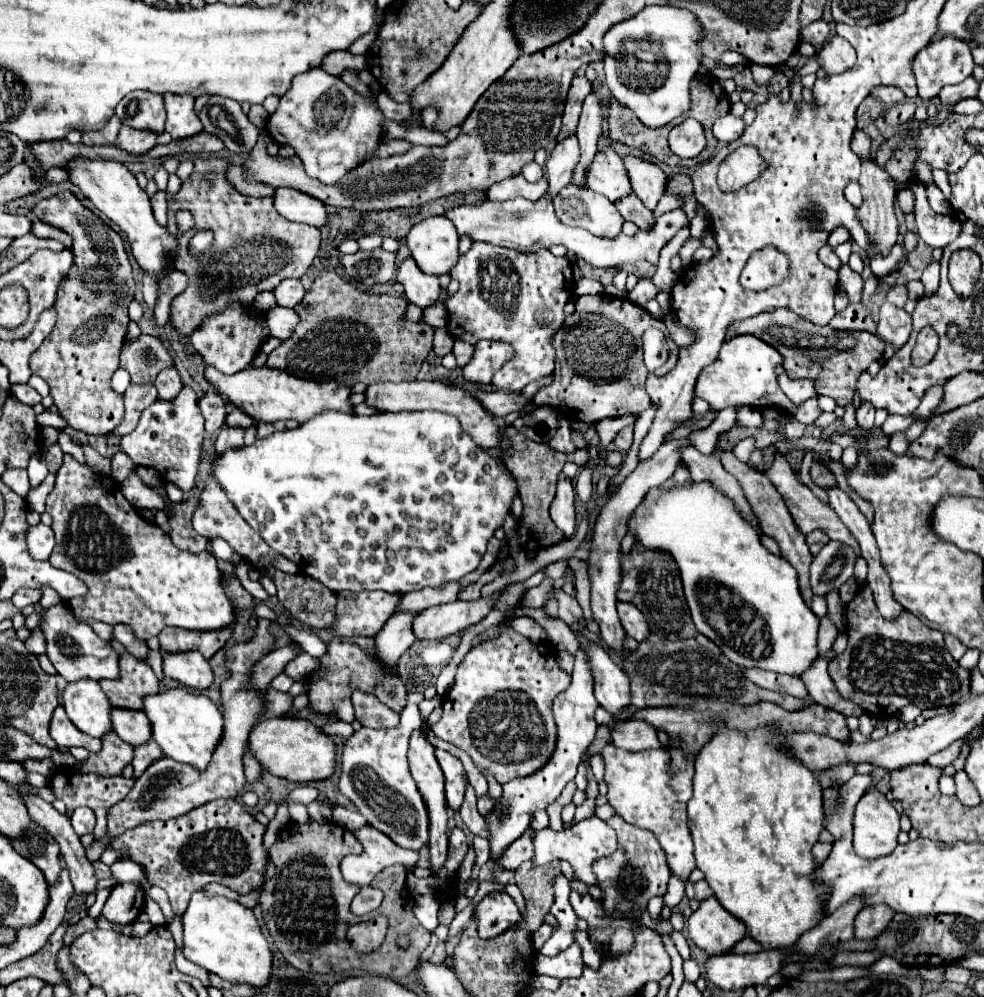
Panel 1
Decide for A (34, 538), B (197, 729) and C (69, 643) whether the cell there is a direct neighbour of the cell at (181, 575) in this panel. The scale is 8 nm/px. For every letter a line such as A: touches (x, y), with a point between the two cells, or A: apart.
A: touches (54, 544)
B: apart
C: touches (71, 610)

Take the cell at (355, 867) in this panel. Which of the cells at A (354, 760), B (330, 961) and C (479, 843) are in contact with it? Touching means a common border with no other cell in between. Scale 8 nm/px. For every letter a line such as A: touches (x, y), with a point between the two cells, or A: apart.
A: touches (390, 838)
B: touches (350, 854)
C: apart

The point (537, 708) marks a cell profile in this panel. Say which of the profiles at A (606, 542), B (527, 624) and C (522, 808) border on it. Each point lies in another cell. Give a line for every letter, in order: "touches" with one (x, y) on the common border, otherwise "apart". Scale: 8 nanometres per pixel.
A: apart
B: touches (525, 635)
C: touches (556, 736)

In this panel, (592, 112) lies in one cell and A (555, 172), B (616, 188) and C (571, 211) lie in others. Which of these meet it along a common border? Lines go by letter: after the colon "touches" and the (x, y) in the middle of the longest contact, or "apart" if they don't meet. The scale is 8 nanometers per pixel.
A: touches (578, 158)
B: touches (589, 168)
C: touches (578, 185)

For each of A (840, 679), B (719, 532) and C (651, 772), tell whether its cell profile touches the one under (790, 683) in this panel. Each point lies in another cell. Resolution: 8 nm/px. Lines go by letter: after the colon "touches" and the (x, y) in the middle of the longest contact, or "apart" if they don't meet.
A: apart
B: touches (772, 671)
C: apart

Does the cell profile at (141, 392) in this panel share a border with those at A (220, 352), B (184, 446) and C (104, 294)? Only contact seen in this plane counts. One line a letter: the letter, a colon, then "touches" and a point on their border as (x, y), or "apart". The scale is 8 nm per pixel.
A: apart
B: touches (139, 419)
C: touches (123, 415)

